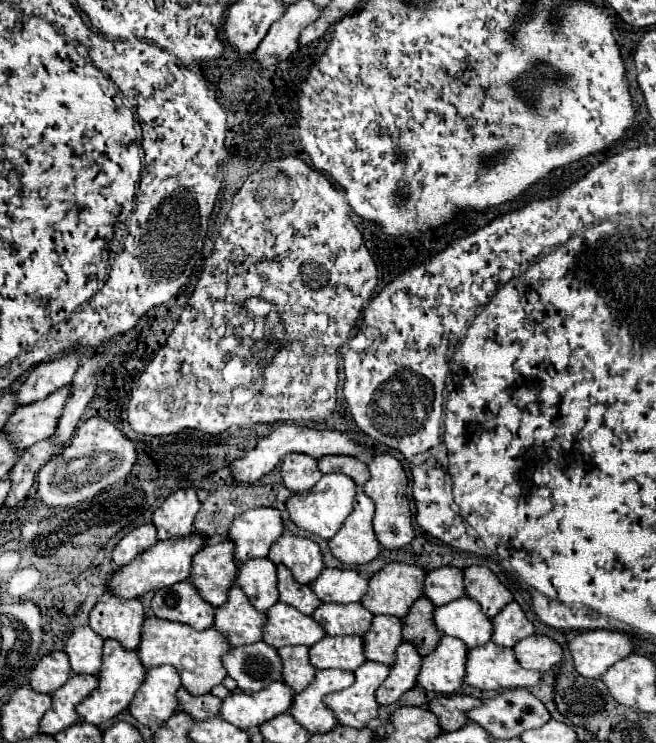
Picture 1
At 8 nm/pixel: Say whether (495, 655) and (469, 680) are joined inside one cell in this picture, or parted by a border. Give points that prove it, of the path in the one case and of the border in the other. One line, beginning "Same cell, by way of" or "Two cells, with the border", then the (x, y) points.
Same cell, by way of (478, 660)

